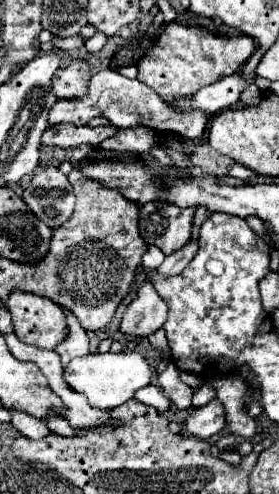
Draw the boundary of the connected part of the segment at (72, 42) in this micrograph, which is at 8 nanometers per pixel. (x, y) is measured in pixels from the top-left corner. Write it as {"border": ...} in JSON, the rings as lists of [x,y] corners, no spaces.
{"border":[[[76,35],[76,37],[66,37],[66,39],[54,37],[52,41],[54,41],[54,45],[56,45],[58,49],[78,49],[78,47],[82,47],[84,43],[86,43],[86,39],[80,37],[80,35]]]}

